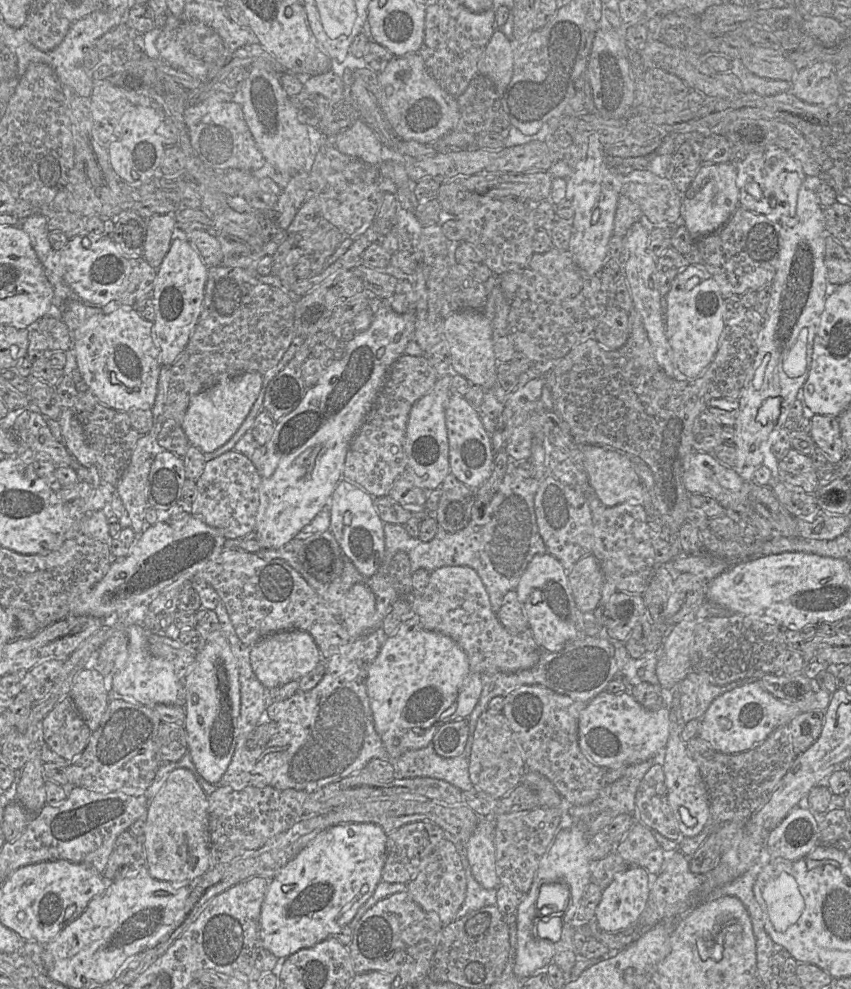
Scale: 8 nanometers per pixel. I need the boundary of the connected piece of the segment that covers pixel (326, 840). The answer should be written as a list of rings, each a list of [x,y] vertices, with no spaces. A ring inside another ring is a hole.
[[[342,823],[320,832],[269,881],[260,914],[263,946],[277,958],[287,958],[301,949],[313,947],[331,936],[335,937],[342,927],[351,922],[382,881],[387,835],[374,823]]]

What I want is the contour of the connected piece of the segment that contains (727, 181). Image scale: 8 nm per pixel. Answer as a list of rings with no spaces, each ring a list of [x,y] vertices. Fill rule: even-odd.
[[[729,162],[703,163],[683,195],[681,223],[693,240],[707,236],[721,228],[739,206],[736,186],[736,167]]]

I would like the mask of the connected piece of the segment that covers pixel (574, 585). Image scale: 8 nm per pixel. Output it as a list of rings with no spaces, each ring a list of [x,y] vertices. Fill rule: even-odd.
[[[593,554],[580,558],[568,572],[574,601],[584,614],[592,614],[600,605],[601,589],[605,581],[601,566]]]

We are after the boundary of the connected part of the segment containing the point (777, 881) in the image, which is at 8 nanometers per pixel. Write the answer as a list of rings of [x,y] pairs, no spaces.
[[[782,872],[769,880],[763,888],[762,896],[767,906],[767,913],[773,929],[784,931],[789,929],[801,909],[804,900],[794,877],[787,872]]]

